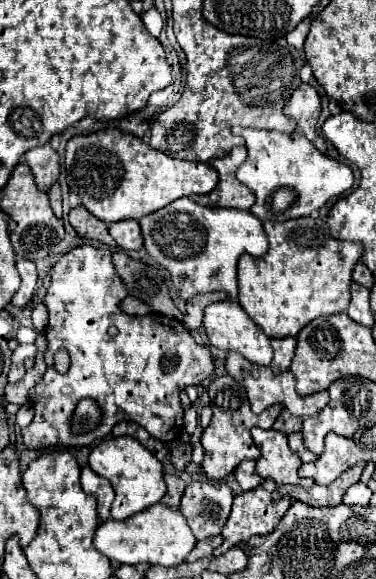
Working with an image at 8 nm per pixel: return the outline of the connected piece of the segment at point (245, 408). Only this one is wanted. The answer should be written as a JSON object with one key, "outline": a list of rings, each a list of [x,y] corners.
{"outline":[[[230,375],[216,377],[208,385],[208,395],[210,395],[210,407],[214,411],[214,415],[212,415],[210,427],[204,429],[202,439],[200,439],[204,453],[206,453],[204,461],[202,461],[202,469],[210,479],[220,481],[228,473],[232,473],[244,459],[260,457],[260,451],[252,443],[252,435],[250,435],[250,429],[258,425],[258,415],[252,413],[244,387],[240,387]]]}

